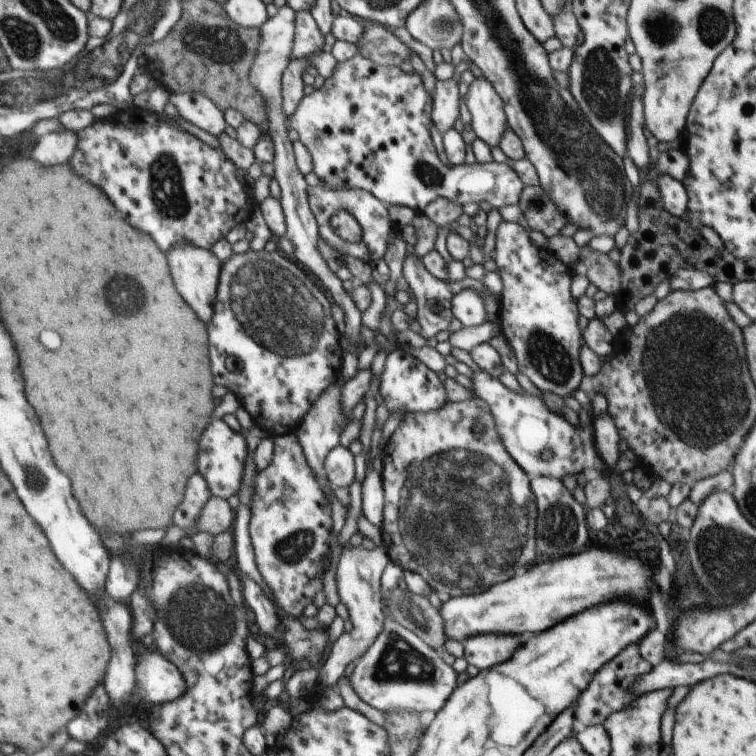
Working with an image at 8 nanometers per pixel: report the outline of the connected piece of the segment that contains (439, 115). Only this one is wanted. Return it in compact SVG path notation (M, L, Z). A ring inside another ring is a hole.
M451 78L447 81L437 80L435 83L431 120L442 134L453 128L460 114L462 98L458 90L461 87L463 84L459 78Z

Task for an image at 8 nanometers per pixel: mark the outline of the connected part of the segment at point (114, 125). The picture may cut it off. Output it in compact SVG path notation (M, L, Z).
M137 106L128 110L119 110L118 114L114 114L108 119L96 120L89 127L79 130L77 138L79 141L70 157L70 166L74 166L74 170L78 170L78 174L82 174L82 178L90 178L90 182L94 182L96 186L102 186L102 190L106 190L106 194L110 194L110 198L114 198L114 202L118 202L118 210L122 210L122 214L126 214L126 218L130 218L130 222L134 222L134 226L138 226L138 230L146 230L146 234L150 234L154 238L154 242L164 253L169 252L174 245L185 245L186 241L211 249L218 240L226 238L234 226L247 223L254 212L252 198L248 198L244 185L236 177L235 164L221 150L215 150L188 131L177 130L155 112Z

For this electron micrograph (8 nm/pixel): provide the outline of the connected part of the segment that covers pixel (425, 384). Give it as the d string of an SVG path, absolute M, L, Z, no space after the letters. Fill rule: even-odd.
M406 346L390 352L380 375L379 391L389 410L393 412L396 408L404 408L406 414L412 411L428 412L443 407L448 402L447 394L437 373L405 350Z

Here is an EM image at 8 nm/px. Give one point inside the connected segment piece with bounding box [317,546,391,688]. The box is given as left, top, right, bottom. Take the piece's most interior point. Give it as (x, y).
(358, 577)

